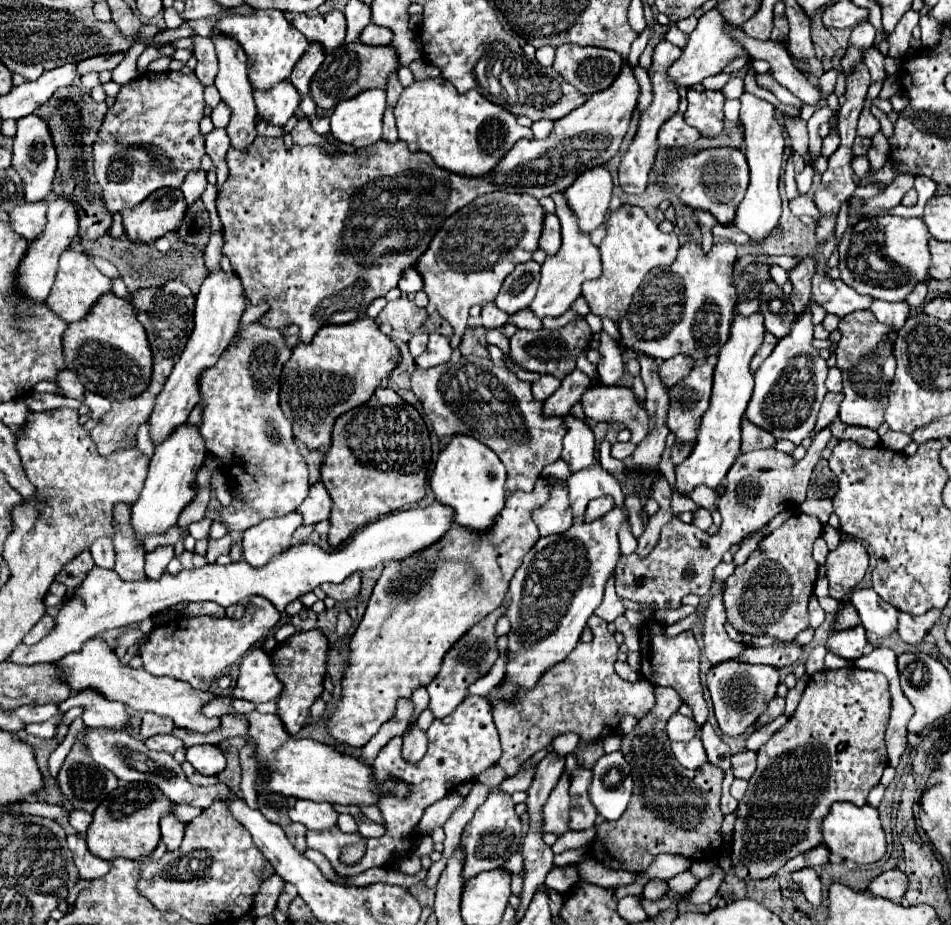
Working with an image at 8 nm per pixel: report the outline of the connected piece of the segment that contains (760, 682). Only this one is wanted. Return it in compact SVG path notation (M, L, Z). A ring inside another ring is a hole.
M726 660L710 668L706 674L706 684L714 702L716 720L720 724L722 734L726 736L742 736L746 728L750 728L758 716L768 708L768 702L776 696L776 686L780 682L778 668L768 664L740 664L738 660Z

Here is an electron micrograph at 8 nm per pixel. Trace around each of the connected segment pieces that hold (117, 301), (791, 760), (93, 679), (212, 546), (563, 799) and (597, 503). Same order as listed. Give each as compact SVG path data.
M112 292L104 294L102 300L96 302L96 306L84 320L68 326L68 330L64 332L64 356L66 368L80 378L88 392L100 394L114 402L140 396L140 392L144 392L144 388L148 388L152 380L152 350L148 348L148 336L144 332L144 326L136 320L132 304L128 304L128 300L114 296Z
M848 666L840 670L822 670L810 678L790 722L758 750L758 768L748 782L744 798L738 802L738 818L732 834L732 868L736 876L752 880L768 878L790 858L824 844L822 820L832 802L848 800L856 806L866 804L868 792L880 782L886 768L884 730L888 720L890 692L888 680L882 674Z
M94 636L92 640L84 642L84 648L80 648L80 652L72 652L64 656L58 662L58 666L62 668L62 676L74 688L74 692L84 688L94 688L100 694L104 694L108 700L120 700L136 712L154 712L158 716L168 716L174 720L176 726L188 728L200 734L208 734L220 728L220 720L206 718L200 712L200 708L204 708L204 704L212 700L214 696L212 692L196 690L188 682L174 680L170 676L152 676L144 668L138 668L138 670L130 668L116 658L114 650L100 636Z
M226 534L224 538L218 538L218 540L208 540L208 554L206 554L206 560L212 564L216 562L216 558L220 554L230 554L230 548L232 548L232 536Z
M564 772L548 798L548 802L542 808L544 816L544 832L552 832L556 836L562 836L568 832L568 774Z
M612 496L596 498L596 500L592 500L592 502L588 504L586 514L584 514L584 522L594 522L594 520L602 518L604 514L608 514L612 508L614 508L614 498L612 498Z

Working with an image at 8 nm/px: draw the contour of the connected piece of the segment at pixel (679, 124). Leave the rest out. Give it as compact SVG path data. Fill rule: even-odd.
M676 112L672 118L668 118L660 132L658 132L658 142L662 148L672 148L672 146L690 146L700 138L700 132L696 128L690 128L684 118L682 112Z

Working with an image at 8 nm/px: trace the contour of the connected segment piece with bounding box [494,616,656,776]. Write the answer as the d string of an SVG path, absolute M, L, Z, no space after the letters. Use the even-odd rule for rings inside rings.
M590 616L588 626L594 634L592 642L578 642L560 664L554 664L548 668L548 672L544 672L536 688L520 692L516 700L500 700L500 704L496 704L494 724L502 742L502 758L498 764L508 776L514 776L526 758L538 750L544 750L554 740L554 736L566 730L576 732L580 738L580 744L572 752L576 762L592 770L596 760L606 754L602 748L604 738L618 728L620 720L626 714L632 714L636 720L640 720L656 706L654 686L648 680L642 678L632 684L616 674L614 662L618 644L608 630L608 624L598 616Z

